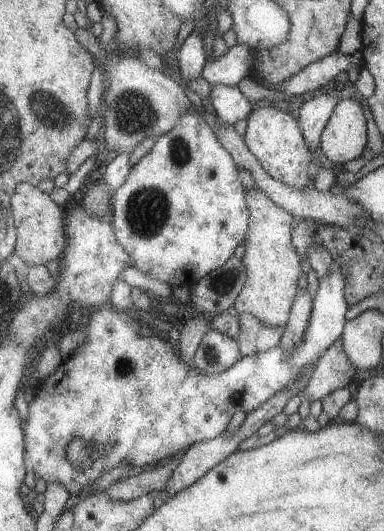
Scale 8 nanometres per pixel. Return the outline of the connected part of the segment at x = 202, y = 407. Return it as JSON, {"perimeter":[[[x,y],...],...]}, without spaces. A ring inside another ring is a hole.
{"perimeter":[[[335,264],[328,278],[320,283],[304,342],[294,348],[292,356],[288,356],[281,346],[274,346],[268,352],[242,357],[232,368],[213,375],[200,371],[195,365],[186,364],[177,343],[170,344],[163,335],[147,335],[143,331],[142,322],[131,312],[120,312],[111,308],[110,304],[94,310],[88,314],[89,319],[82,326],[85,336],[82,345],[61,360],[54,374],[41,380],[35,396],[29,397],[24,426],[25,460],[28,468],[46,484],[62,484],[68,493],[78,499],[82,498],[102,472],[123,465],[138,472],[146,464],[154,464],[178,454],[180,450],[188,450],[200,442],[222,436],[237,412],[254,412],[278,392],[286,390],[343,335],[347,323],[346,312],[350,307],[346,300],[346,283],[347,276]],[[77,438],[96,447],[95,462],[86,470],[78,468],[66,454],[68,444]]]}

